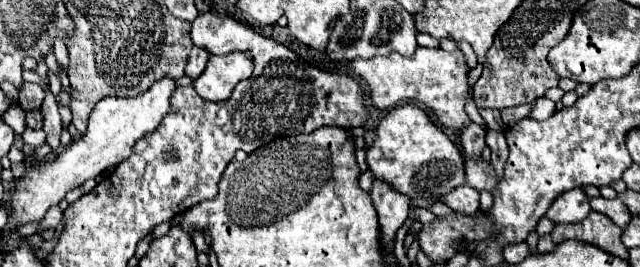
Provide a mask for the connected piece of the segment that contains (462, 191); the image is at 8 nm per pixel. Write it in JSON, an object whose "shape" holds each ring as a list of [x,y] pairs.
{"shape":[[[461,186],[445,196],[437,196],[436,198],[443,200],[449,208],[453,208],[459,214],[473,216],[479,212],[479,192],[473,190],[471,186]]]}

